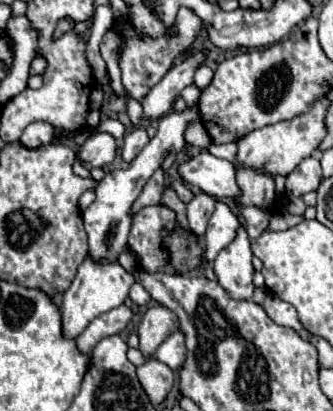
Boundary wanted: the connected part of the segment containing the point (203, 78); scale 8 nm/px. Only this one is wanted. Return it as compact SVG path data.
M201 65L199 69L197 69L194 76L194 85L198 87L200 90L203 90L213 78L214 72L209 69L206 65Z

